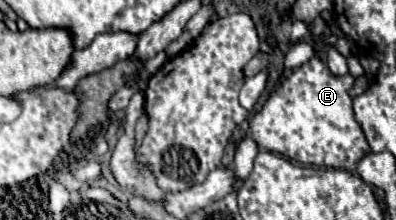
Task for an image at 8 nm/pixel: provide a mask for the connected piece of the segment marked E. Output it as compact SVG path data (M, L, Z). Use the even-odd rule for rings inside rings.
M312 58L294 70L272 92L264 108L250 120L252 140L270 152L288 156L294 162L306 166L326 166L356 170L360 160L370 152L366 136L362 134L352 112L352 98L348 90L354 78L334 76L320 58Z

